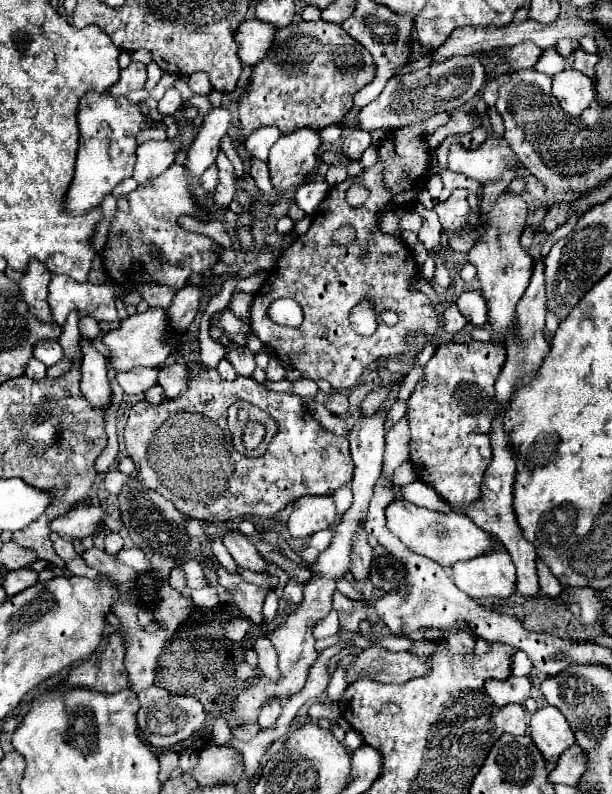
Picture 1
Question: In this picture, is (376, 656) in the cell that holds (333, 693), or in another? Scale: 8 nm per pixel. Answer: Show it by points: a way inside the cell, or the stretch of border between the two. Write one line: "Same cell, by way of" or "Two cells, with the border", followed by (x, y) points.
Two cells, with the border (348, 684), (347, 677), (345, 676), (345, 668), (349, 665), (349, 663), (353, 663), (353, 661), (355, 661), (354, 653)

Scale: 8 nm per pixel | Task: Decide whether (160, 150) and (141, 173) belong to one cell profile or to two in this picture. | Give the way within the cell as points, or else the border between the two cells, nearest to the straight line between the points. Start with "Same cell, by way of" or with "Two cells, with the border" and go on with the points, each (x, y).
Same cell, by way of (151, 163)

